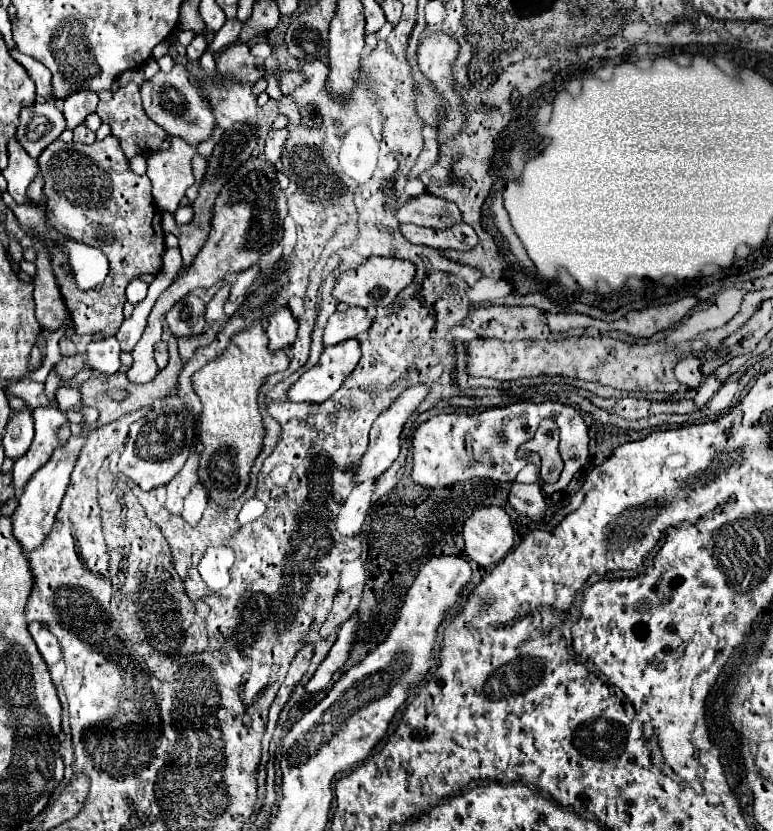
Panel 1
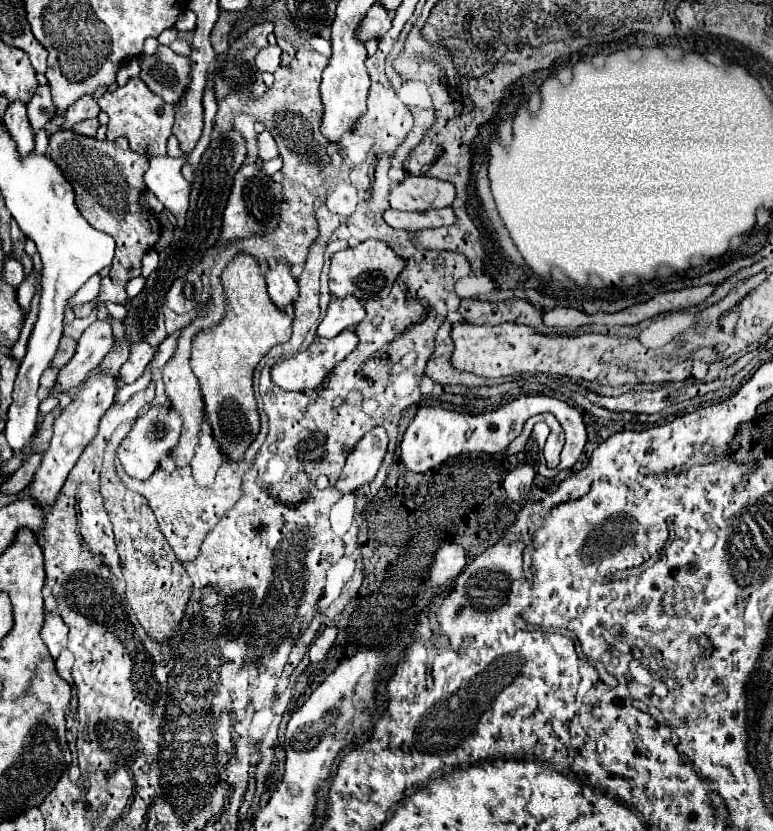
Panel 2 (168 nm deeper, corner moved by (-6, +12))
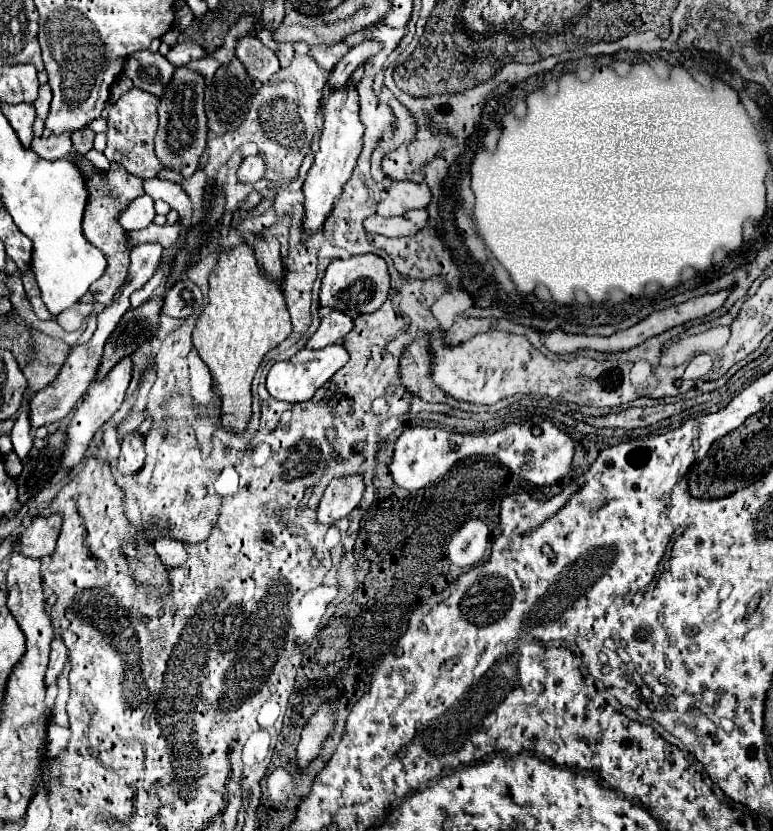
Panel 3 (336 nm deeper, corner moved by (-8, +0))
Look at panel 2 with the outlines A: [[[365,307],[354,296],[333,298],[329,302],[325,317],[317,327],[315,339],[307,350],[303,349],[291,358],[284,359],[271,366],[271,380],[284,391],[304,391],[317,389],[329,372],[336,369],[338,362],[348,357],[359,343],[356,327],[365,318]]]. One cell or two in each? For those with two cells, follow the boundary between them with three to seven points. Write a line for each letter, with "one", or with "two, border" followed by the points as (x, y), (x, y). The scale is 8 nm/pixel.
A: two, border (355, 331), (345, 329), (329, 338), (316, 336)

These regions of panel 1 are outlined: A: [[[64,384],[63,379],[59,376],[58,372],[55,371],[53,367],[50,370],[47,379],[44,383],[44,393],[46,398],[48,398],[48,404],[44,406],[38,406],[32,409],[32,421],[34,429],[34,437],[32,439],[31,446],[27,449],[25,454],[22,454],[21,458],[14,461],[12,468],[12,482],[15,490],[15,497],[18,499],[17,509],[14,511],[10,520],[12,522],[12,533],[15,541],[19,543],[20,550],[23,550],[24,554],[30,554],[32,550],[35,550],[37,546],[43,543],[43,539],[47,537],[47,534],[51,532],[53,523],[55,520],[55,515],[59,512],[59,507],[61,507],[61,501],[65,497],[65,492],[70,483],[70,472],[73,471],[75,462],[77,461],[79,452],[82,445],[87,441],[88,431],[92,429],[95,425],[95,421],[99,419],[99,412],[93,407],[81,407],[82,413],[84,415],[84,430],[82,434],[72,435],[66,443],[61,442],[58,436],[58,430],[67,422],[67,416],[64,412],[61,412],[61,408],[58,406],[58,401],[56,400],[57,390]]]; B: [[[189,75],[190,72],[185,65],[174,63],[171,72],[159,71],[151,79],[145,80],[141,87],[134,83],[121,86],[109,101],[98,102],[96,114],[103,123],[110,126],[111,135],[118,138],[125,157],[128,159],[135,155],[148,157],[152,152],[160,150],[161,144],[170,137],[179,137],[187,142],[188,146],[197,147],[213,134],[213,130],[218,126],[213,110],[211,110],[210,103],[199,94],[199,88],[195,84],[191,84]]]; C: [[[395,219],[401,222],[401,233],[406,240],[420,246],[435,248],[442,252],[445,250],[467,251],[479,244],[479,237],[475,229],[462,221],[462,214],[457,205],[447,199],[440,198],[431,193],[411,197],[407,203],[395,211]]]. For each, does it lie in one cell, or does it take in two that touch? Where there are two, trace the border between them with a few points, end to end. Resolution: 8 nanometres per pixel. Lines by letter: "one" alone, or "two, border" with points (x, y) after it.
A: two, border (65, 443), (30, 478), (18, 498)
B: two, border (140, 87), (142, 110), (169, 137)
C: two, border (461, 220), (458, 224), (447, 229), (433, 229), (410, 222), (401, 223)

